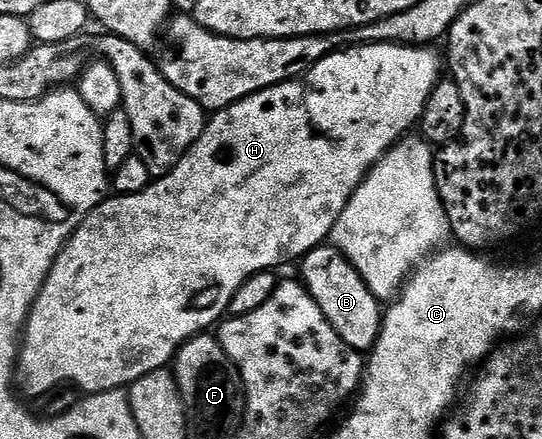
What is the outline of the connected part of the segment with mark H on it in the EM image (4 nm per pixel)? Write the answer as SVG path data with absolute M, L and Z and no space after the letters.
M359 44L335 50L316 62L316 66L312 66L312 70L298 80L265 88L213 113L207 119L206 129L200 138L196 138L178 165L168 175L157 177L140 194L114 194L93 208L67 240L62 253L54 259L44 286L30 307L16 365L16 380L20 388L22 384L21 391L26 391L30 396L42 396L61 384L75 384L76 387L83 388L83 393L86 394L125 389L140 378L166 368L178 355L178 349L183 344L194 336L203 335L210 327L213 329L227 315L232 294L236 294L236 290L240 290L240 286L244 286L252 274L281 269L281 264L301 261L313 248L325 245L330 240L330 231L336 226L340 214L344 214L344 206L348 206L352 194L374 167L374 163L403 139L413 124L415 127L421 121L432 90L444 72L443 57L438 57L434 51L430 46L412 44Z

